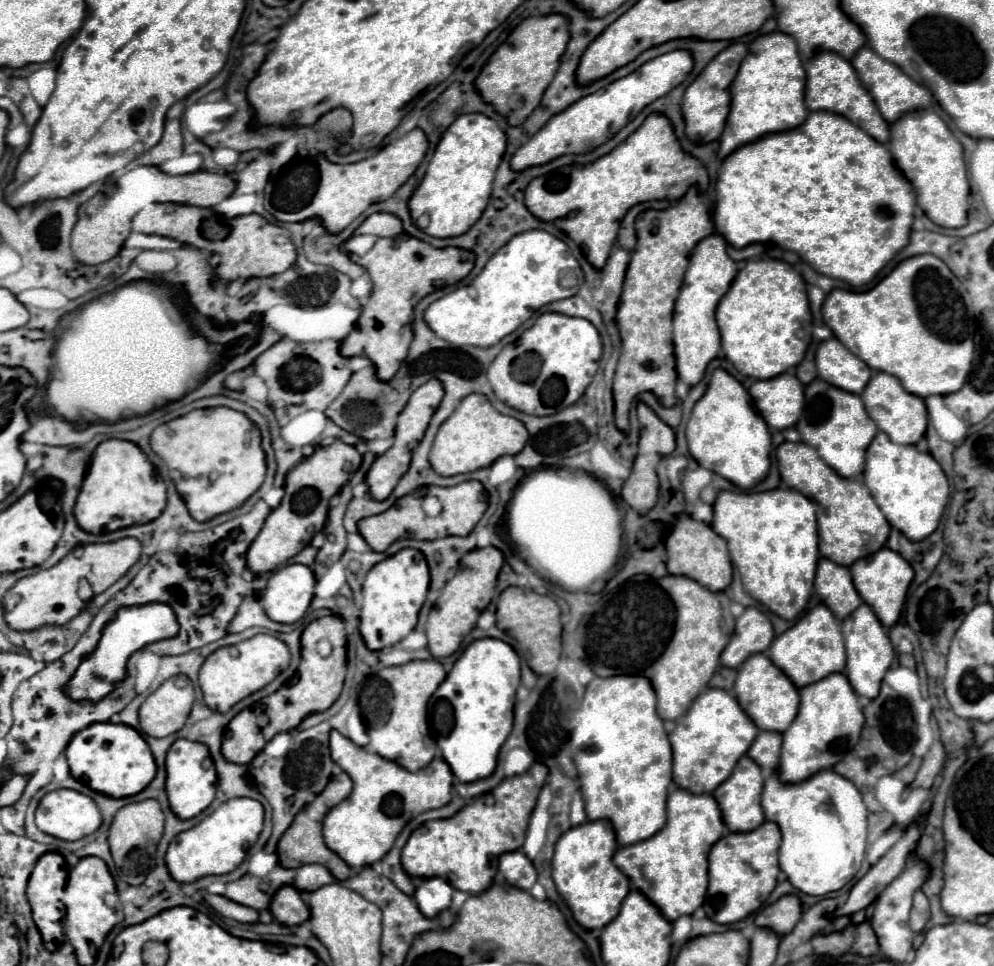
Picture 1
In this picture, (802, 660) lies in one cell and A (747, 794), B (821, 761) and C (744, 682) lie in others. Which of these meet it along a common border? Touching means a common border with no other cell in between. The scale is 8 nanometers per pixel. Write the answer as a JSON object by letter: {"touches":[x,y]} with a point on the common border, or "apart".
{"A":"apart","B":{"touches":[820,679]},"C":{"touches":[781,671]}}

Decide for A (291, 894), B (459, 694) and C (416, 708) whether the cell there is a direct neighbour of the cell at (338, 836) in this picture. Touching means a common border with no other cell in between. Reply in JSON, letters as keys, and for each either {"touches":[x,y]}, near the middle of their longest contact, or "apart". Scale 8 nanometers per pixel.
{"A":"apart","B":{"touches":[448,765]},"C":{"touches":[392,761]}}

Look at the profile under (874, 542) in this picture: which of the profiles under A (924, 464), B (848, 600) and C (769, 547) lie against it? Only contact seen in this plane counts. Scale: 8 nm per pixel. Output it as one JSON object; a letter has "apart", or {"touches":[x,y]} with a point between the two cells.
{"A":{"touches":[876,503]},"B":{"touches":[834,561]},"C":{"touches":[815,514]}}

